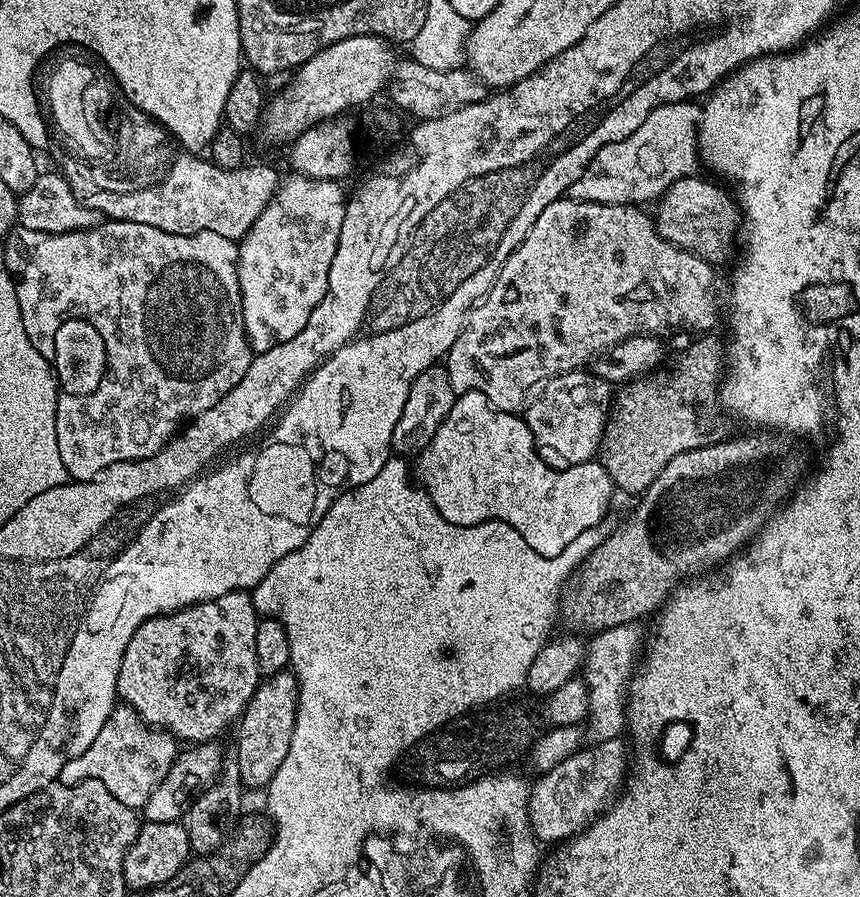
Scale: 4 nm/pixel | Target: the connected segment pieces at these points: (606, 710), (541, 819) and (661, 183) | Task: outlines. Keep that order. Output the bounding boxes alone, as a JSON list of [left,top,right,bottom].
[[582,623,642,741],[529,746,622,845],[567,100,701,206]]

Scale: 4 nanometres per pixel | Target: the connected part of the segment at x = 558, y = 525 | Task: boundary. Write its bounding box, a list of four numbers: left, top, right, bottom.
[418,392,614,556]

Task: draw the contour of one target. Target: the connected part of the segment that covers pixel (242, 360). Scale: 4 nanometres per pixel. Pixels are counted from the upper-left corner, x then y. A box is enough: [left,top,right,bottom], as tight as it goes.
[2,219,254,481]

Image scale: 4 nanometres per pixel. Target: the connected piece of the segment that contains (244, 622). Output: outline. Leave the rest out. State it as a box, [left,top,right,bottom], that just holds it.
[116,591,262,741]

